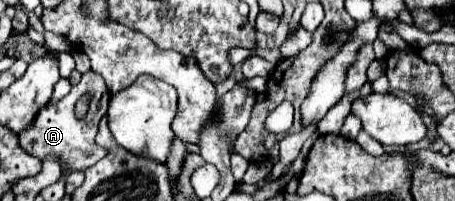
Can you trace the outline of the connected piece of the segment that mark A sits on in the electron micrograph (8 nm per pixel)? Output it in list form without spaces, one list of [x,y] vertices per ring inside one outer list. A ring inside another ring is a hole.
[[[87,71],[81,81],[77,85],[71,87],[69,95],[65,99],[61,99],[57,105],[45,105],[45,109],[41,109],[41,113],[37,115],[37,121],[25,129],[25,133],[21,133],[19,137],[19,145],[35,159],[43,161],[47,157],[55,157],[59,159],[61,163],[61,169],[73,173],[73,171],[85,171],[89,169],[91,165],[95,165],[99,159],[103,159],[109,151],[107,149],[99,149],[99,145],[95,143],[95,135],[99,131],[99,121],[101,117],[105,115],[107,111],[107,103],[109,103],[109,89],[103,81],[103,77],[95,71]],[[91,91],[93,93],[93,99],[91,99],[91,105],[89,105],[89,113],[83,121],[79,121],[75,115],[73,115],[73,107],[77,103],[77,99]]]

